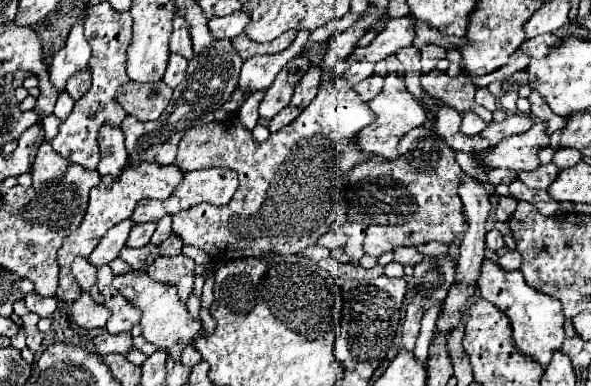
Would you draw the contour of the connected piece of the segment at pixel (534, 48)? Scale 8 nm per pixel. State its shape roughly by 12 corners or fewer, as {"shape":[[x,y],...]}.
{"shape":[[538,35],[520,45],[534,59],[548,55],[560,39],[556,35]]}

